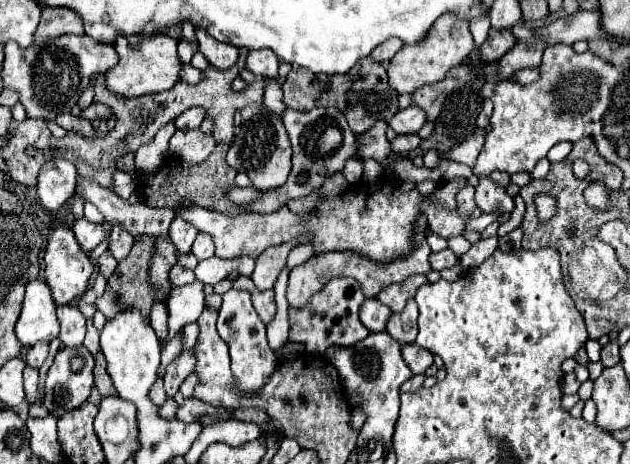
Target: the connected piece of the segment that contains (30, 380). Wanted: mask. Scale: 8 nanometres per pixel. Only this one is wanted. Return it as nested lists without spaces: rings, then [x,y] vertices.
[[[27,365],[23,377],[25,377],[25,397],[27,397],[29,401],[35,401],[35,399],[37,399],[37,387],[39,387],[37,369],[33,369],[33,367]]]

